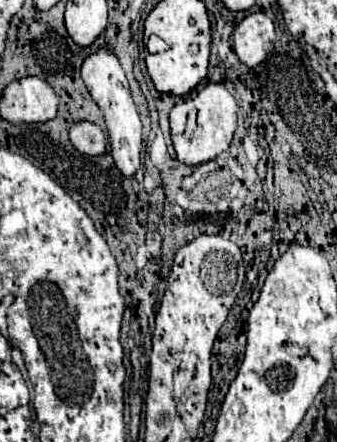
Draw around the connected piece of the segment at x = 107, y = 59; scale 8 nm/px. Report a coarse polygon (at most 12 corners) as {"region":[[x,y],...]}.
{"region":[[102,48],[82,64],[102,108],[110,154],[140,170],[142,124],[118,58]]}

